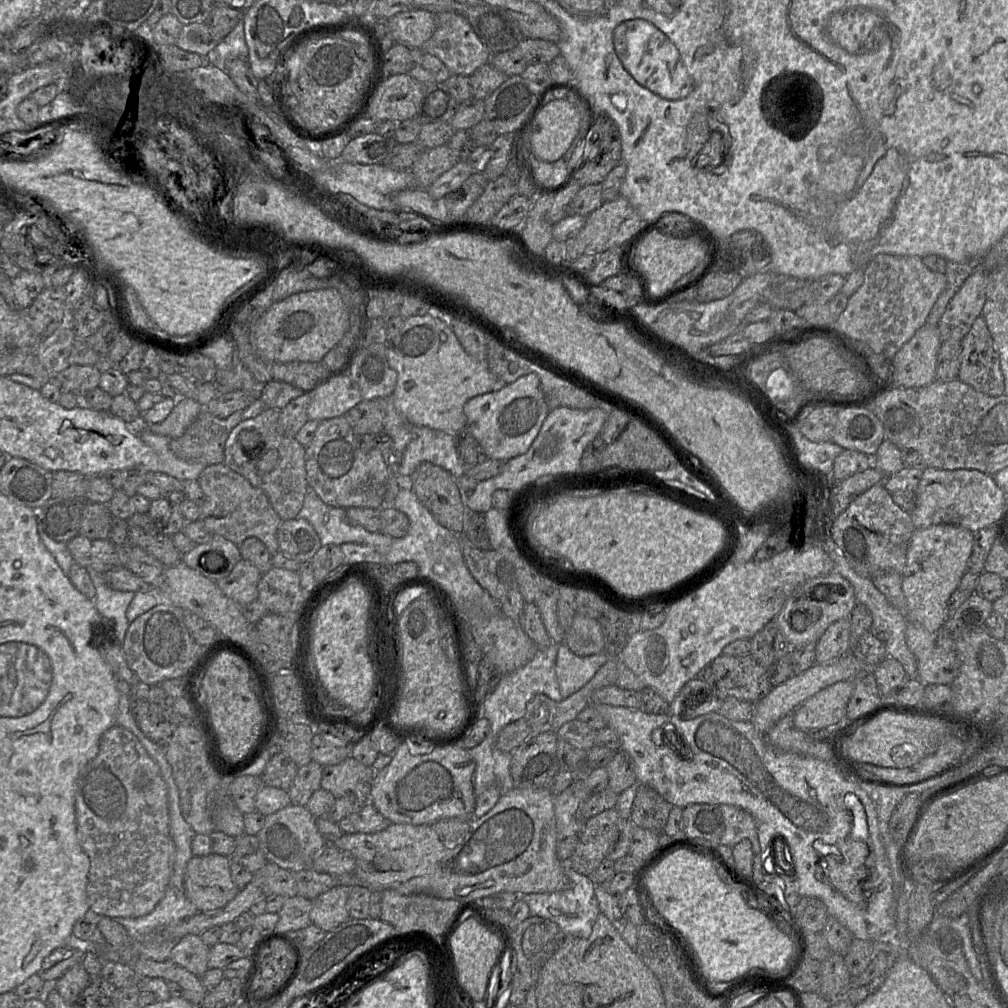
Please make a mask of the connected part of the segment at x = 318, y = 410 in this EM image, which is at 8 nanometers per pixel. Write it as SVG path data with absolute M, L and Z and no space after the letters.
M334 373L315 386L309 394L308 419L323 421L345 415L362 400L358 385L348 373Z

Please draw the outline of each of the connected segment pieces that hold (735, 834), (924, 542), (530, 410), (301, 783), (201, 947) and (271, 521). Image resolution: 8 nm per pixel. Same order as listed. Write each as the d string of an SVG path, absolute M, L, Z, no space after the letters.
M730 804L718 805L723 815L725 829L720 844L733 847L748 839L755 854L761 853L756 821L747 811Z
M938 524L915 529L901 575L907 602L907 621L918 622L931 633L940 631L948 619L948 599L966 572L972 546L973 532L958 525Z
M528 373L512 383L470 398L463 407L467 431L479 442L487 458L507 461L524 454L537 436L549 407L540 390L539 377Z
M311 761L298 768L297 774L287 790L291 804L306 806L311 795L320 787L323 766Z
M186 935L172 948L169 960L201 977L208 968L210 948L203 943L200 935Z
M224 463L208 465L200 473L198 482L205 495L199 521L213 536L223 537L238 546L247 538L257 538L272 556L280 551L277 530L282 520L261 489Z

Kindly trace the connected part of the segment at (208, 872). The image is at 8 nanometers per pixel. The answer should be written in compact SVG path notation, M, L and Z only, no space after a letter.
M211 853L193 856L185 870L184 889L187 898L199 912L225 906L239 892L230 872L230 858Z

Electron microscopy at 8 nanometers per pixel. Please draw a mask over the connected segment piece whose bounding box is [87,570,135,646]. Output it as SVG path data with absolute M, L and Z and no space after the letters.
M87 571L96 591L94 605L100 617L104 619L103 628L110 633L112 627L118 627L118 645L121 646L129 625L126 612L135 593L114 590L104 581L104 573Z

